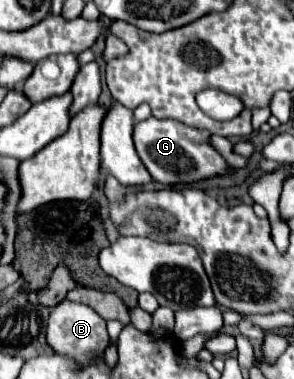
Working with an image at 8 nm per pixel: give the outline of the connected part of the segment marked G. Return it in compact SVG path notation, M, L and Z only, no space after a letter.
M155 119L135 123L133 141L141 163L147 167L155 181L175 185L175 183L193 183L211 175L227 171L225 159L209 145L209 131L201 131L189 125L183 125L173 119Z

